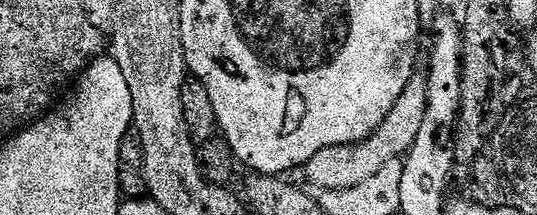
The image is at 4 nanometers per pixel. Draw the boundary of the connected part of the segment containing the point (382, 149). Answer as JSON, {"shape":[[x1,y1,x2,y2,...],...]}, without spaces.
{"shape":[[423,72,412,74,405,92,397,100,397,104,385,116,385,120,365,142,354,145,335,146,317,152,308,160,305,173,319,192,331,190,358,190,370,178,376,177,386,165,398,163,417,140,417,132,421,132,421,120,427,111,427,75]]}

